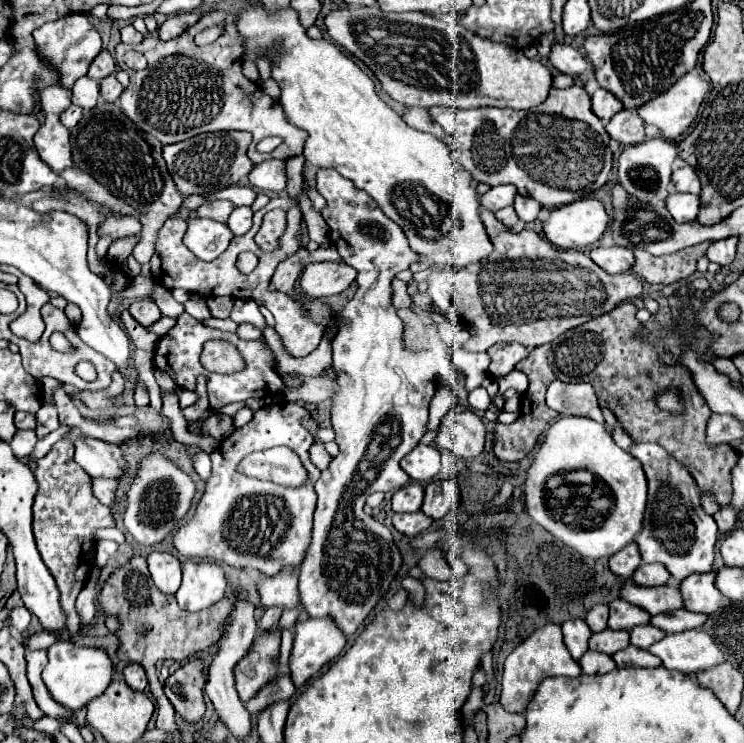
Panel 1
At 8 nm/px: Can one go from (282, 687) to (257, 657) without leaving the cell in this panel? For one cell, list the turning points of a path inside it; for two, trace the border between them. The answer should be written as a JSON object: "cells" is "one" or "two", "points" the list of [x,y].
{"cells":"two","points":[[245,703],[253,698],[264,685],[277,679],[280,676],[281,670]]}

